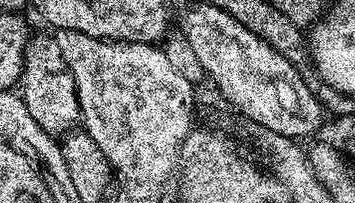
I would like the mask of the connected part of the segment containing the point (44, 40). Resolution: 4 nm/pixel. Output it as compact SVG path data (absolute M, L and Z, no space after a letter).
M34 34L30 38L25 50L25 68L19 80L19 94L25 100L31 117L35 117L35 122L43 125L51 136L64 136L81 123L81 106L77 100L75 81L52 34Z

